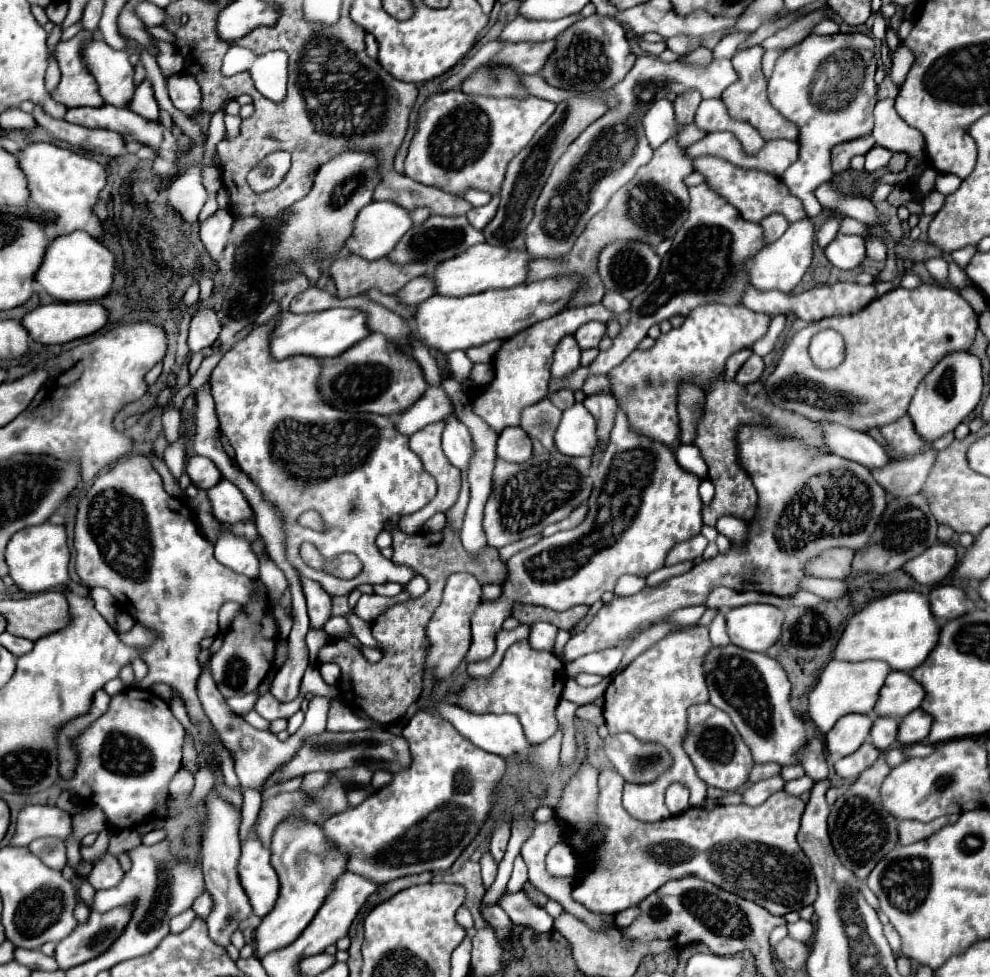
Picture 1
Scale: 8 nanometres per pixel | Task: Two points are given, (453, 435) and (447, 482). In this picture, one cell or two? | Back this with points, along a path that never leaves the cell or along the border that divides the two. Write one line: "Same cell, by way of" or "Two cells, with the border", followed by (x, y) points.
Two cells, with the border (443, 421), (441, 445), (444, 449), (444, 454), (456, 468), (461, 470)

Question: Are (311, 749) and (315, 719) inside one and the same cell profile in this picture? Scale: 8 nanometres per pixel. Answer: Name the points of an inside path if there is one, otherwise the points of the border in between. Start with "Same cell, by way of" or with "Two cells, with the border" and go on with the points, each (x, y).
Two cells, with the border (261, 791), (264, 782), (284, 762), (288, 762), (288, 760), (294, 757), (299, 745), (302, 745), (308, 738), (327, 729)

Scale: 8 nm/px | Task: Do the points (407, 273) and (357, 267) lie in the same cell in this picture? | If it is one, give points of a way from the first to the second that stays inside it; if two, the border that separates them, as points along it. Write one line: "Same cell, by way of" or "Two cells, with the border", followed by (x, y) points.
Same cell, by way of (388, 272)

